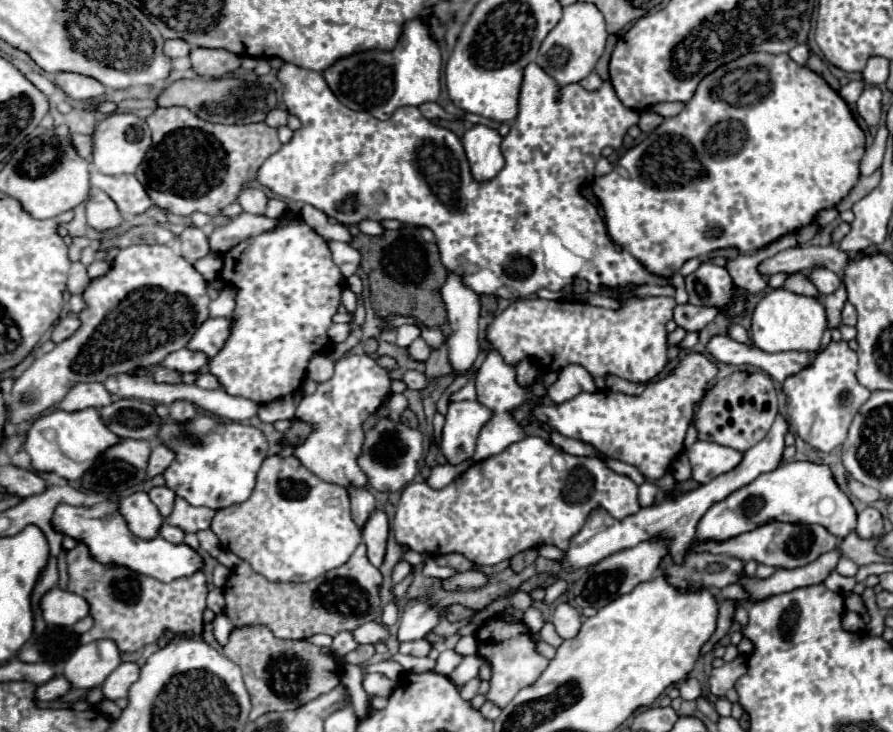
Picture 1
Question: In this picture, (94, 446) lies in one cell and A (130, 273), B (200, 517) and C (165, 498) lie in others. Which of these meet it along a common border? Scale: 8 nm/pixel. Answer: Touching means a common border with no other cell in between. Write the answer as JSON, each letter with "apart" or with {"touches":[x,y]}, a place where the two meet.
{"A":{"touches":[41,414]},"B":"apart","C":"apart"}

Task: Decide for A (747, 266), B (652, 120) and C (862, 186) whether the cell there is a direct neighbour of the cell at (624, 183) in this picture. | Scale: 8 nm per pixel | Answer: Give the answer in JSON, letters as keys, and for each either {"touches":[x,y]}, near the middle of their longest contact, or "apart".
{"A":{"touches":[766,245]},"B":{"touches":[654,129]},"C":{"touches":[849,192]}}

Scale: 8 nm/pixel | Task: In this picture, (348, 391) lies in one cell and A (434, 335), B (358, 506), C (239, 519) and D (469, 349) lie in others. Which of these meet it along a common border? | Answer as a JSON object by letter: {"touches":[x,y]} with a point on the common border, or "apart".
{"A":"apart","B":{"touches":[355,485]},"C":{"touches":[316,474]},"D":"apart"}

